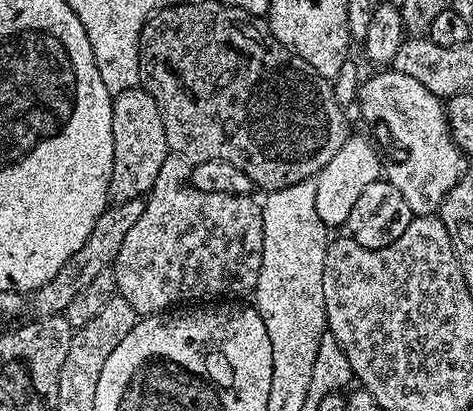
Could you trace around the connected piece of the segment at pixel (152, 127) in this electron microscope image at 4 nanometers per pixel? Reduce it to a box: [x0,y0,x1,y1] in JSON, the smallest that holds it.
[109,87,170,204]

